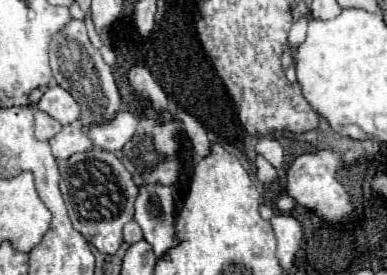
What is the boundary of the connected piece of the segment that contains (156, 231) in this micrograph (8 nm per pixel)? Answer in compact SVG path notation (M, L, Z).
M141 186L135 200L135 220L157 258L163 258L171 246L179 244L175 230L175 202L169 186Z

